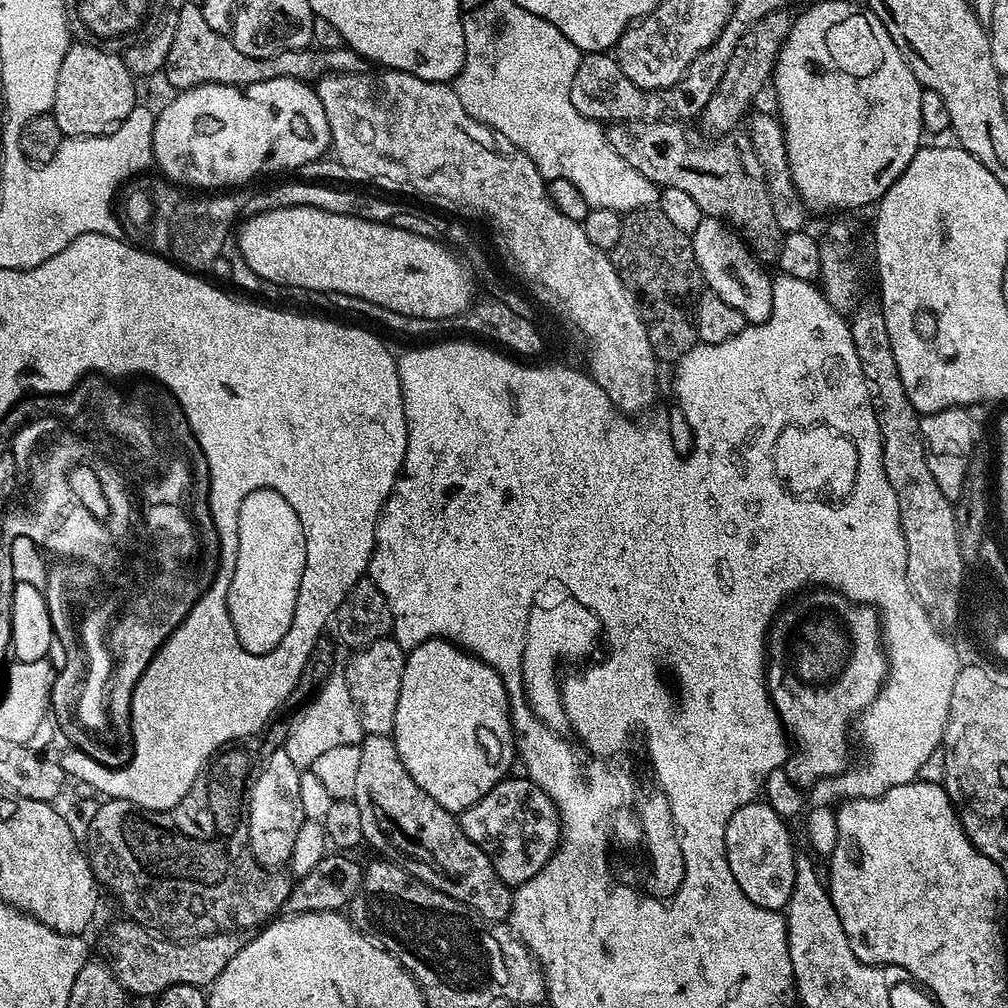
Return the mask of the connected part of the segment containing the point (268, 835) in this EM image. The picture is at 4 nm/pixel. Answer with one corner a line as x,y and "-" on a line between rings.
276,749
251,783
246,815
248,818
249,853
263,867
289,863
296,837
307,820
300,799
301,769
294,766
283,749

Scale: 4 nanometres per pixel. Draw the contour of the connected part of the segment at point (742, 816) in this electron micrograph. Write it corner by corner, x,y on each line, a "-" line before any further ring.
753,802
730,814
722,843
730,874
734,874
734,882
738,882
742,894
746,894
754,906
771,912
787,909
794,890
798,852
792,849
792,836
784,824
787,824
785,817
777,814
767,802

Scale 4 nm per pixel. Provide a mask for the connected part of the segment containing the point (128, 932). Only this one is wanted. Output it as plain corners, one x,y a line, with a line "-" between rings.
121,918
117,924
112,924
105,930
104,937
100,940
100,956
128,994
136,998
155,998
162,990
179,984
199,988
211,986
218,974
222,974
222,970
230,966
234,954
238,954
245,943
245,933
240,930
219,932
213,936
181,942
143,928
135,920

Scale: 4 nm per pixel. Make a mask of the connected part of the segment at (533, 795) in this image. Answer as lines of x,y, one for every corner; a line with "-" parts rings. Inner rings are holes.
505,778
498,781
485,796
474,806
470,806
465,812
459,813
460,829
490,858
498,878
510,886
515,886
534,878
546,862
555,854
556,848
560,845
560,811
556,808
556,803
544,793
535,782
527,778
512,780

